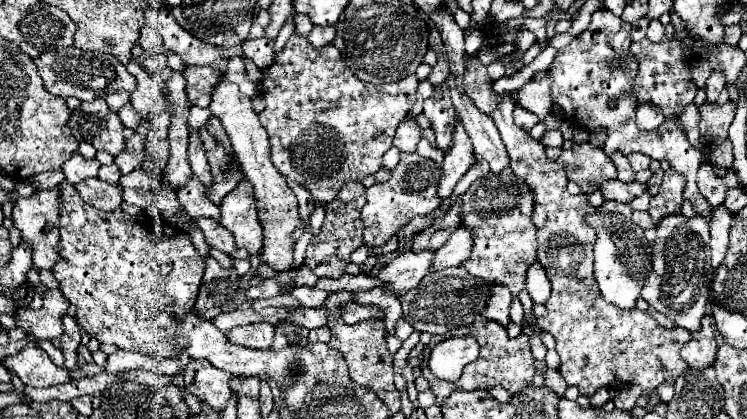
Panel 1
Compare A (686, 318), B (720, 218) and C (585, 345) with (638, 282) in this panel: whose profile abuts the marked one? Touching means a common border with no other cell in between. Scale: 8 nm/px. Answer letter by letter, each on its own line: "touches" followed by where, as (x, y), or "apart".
A: touches (651, 270)
B: apart
C: touches (594, 257)

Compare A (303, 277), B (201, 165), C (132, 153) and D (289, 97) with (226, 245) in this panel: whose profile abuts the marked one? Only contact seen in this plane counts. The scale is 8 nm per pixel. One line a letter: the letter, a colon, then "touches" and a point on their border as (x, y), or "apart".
A: apart
B: apart
C: apart
D: apart

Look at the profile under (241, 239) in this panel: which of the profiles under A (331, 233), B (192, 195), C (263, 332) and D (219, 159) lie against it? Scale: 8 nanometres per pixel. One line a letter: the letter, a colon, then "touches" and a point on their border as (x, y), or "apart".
A: apart
B: touches (220, 213)
C: apart
D: touches (231, 190)

